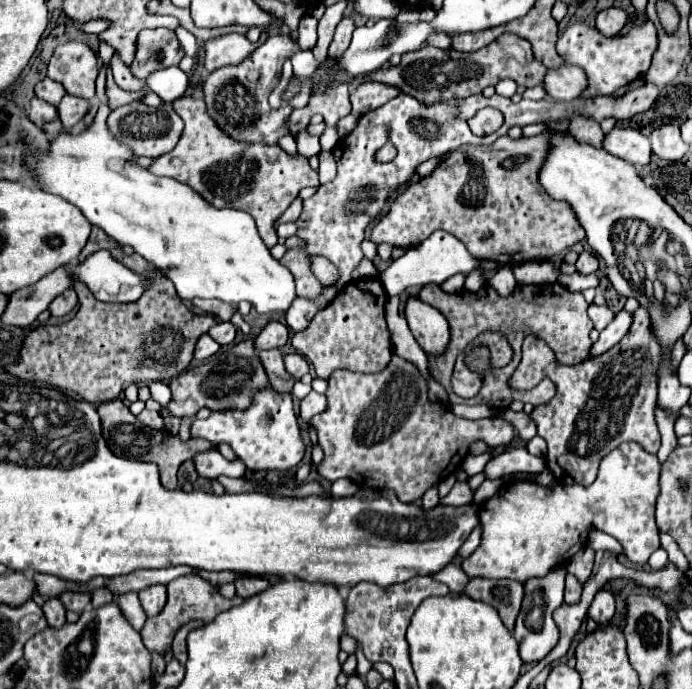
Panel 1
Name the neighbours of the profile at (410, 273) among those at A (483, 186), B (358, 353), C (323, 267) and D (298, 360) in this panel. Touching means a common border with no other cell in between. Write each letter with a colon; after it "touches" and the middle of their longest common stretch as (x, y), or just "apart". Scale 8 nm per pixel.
A: touches (454, 236)
B: touches (382, 286)
C: apart
D: apart

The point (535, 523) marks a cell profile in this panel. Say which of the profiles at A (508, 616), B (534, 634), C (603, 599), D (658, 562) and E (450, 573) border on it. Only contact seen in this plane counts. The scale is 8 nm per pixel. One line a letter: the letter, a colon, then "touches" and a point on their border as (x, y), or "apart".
A: touches (497, 579)
B: touches (546, 575)
C: apart
D: touches (652, 552)
E: touches (464, 571)

